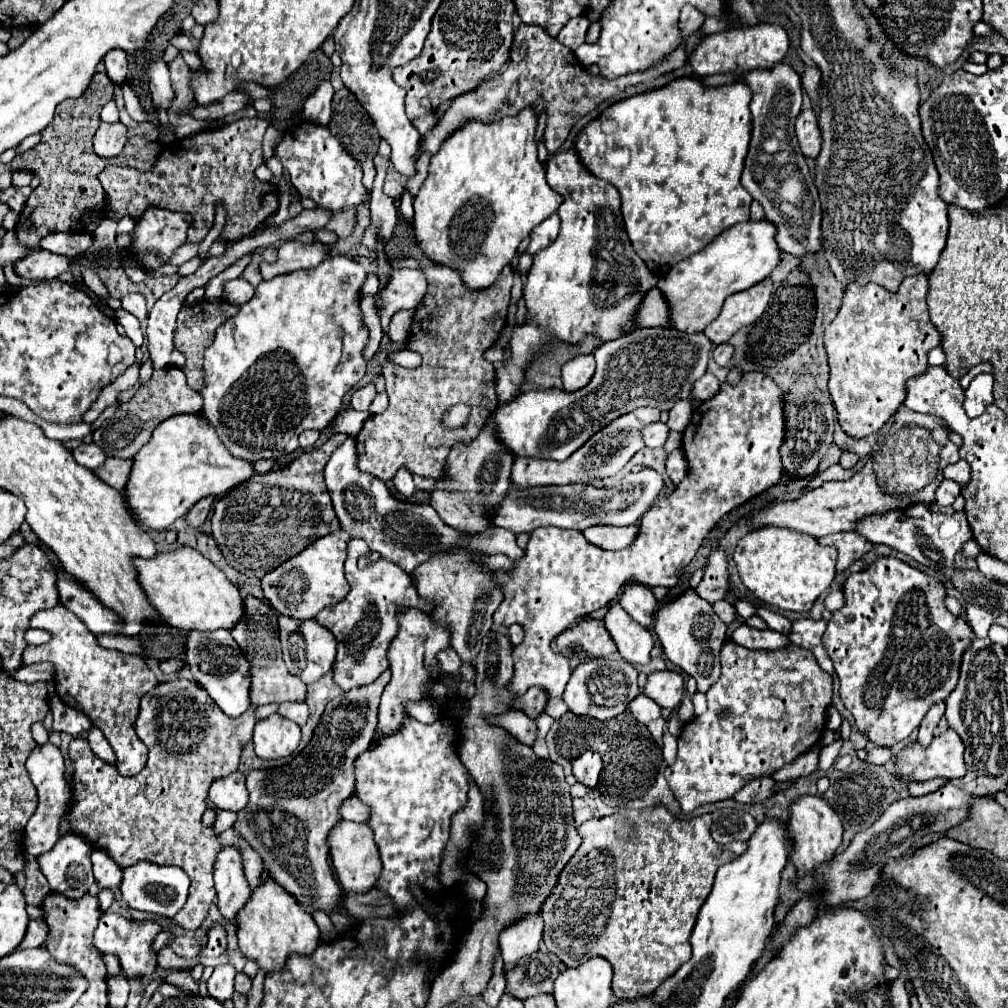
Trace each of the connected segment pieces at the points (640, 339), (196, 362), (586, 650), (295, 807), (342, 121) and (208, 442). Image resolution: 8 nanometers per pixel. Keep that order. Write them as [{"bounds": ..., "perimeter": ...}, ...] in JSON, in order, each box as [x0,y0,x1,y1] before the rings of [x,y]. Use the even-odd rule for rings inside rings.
[{"bounds":[495,327,711,461],"perimeter":[[[673,327],[635,329],[597,349],[595,375],[583,389],[573,393],[565,389],[537,389],[505,403],[495,415],[497,437],[517,457],[531,455],[563,461],[601,427],[637,407],[653,405],[659,411],[671,411],[683,399],[697,409],[699,401],[691,397],[691,389],[705,375],[711,347],[703,333],[683,333]]]},{"bounds":[175,301,239,391],"perimeter":[[[199,301],[191,307],[183,307],[179,311],[179,317],[177,317],[177,329],[175,329],[175,347],[179,351],[185,353],[187,357],[187,363],[183,367],[185,375],[187,375],[187,383],[189,387],[193,387],[195,391],[201,391],[205,387],[205,375],[203,375],[203,367],[201,367],[201,357],[203,357],[203,351],[213,343],[213,337],[215,337],[215,331],[219,325],[223,325],[227,319],[231,319],[235,313],[239,311],[237,305],[231,305],[227,301]]]},{"bounds":[555,619,617,659],"perimeter":[[[583,619],[571,629],[555,637],[555,645],[561,655],[577,655],[581,659],[609,657],[617,651],[613,637],[609,635],[603,619]]]},{"bounds":[233,669,391,913],"perimeter":[[[387,669],[385,673],[381,673],[381,677],[375,683],[351,689],[335,697],[333,701],[329,701],[311,741],[297,757],[293,757],[289,763],[281,767],[253,769],[247,775],[249,805],[237,811],[233,829],[259,853],[269,875],[277,879],[277,883],[281,883],[285,889],[289,889],[291,895],[297,895],[297,901],[303,907],[307,907],[307,911],[323,909],[325,913],[331,913],[337,907],[337,899],[341,899],[341,887],[333,877],[325,839],[333,823],[341,819],[337,815],[337,807],[341,805],[341,799],[353,795],[353,757],[361,755],[361,751],[367,751],[371,747],[371,741],[375,737],[375,727],[377,727],[379,697],[385,685],[389,683],[389,679],[391,679],[391,671]]]},{"bounds":[327,111,381,191],"perimeter":[[[335,111],[333,117],[331,117],[331,121],[329,121],[329,125],[327,125],[327,129],[329,129],[329,131],[339,139],[339,143],[359,161],[359,165],[363,167],[363,185],[371,191],[371,183],[373,183],[373,179],[375,179],[373,159],[375,159],[377,149],[379,149],[379,143],[381,143],[381,137],[379,137],[375,125],[371,123],[371,119],[365,117],[365,121],[363,121],[363,117],[357,115],[357,113],[339,113],[339,111]]]},{"bounds":[127,415,253,529],"perimeter":[[[175,415],[165,419],[163,423],[157,425],[157,429],[153,431],[153,437],[149,439],[149,443],[135,455],[135,463],[133,463],[133,471],[127,483],[127,507],[131,509],[131,513],[141,519],[147,527],[151,529],[167,529],[175,519],[183,517],[193,503],[197,503],[203,495],[215,495],[221,497],[225,495],[229,489],[237,487],[237,483],[249,479],[249,475],[253,475],[253,461],[247,459],[237,459],[233,457],[227,447],[221,443],[215,427],[203,419],[203,415]]]}]

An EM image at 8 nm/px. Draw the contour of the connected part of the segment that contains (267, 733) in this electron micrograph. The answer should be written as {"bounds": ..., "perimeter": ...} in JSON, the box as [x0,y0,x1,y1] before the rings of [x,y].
{"bounds":[253,713,299,759],"perimeter":[[[273,713],[255,725],[253,745],[255,753],[261,759],[279,759],[293,753],[299,739],[299,725],[289,719],[283,719],[279,713]]]}

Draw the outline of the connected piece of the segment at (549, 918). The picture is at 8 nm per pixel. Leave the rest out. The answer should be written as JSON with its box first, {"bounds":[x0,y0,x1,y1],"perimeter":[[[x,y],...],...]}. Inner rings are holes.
{"bounds":[541,805,743,999],"perimeter":[[[655,805],[647,809],[629,809],[629,813],[619,811],[611,817],[589,819],[579,825],[577,831],[583,843],[573,859],[565,865],[565,871],[557,883],[557,891],[549,895],[541,913],[545,919],[543,941],[547,949],[567,967],[577,967],[597,955],[605,957],[613,967],[611,989],[617,999],[635,999],[637,995],[653,993],[657,985],[661,985],[683,963],[689,961],[689,937],[697,921],[697,911],[711,891],[715,871],[719,865],[743,853],[743,843],[741,847],[731,849],[723,849],[719,843],[715,843],[709,835],[709,823],[711,815],[699,815],[691,821],[681,821],[673,817],[663,805]],[[617,819],[629,819],[635,825],[635,833],[629,841],[617,839]]]}

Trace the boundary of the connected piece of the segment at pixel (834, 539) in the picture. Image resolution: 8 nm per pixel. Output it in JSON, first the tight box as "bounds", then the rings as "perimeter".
{"bounds":[817,531,873,571],"perimeter":[[[841,531],[841,533],[833,533],[827,537],[817,539],[821,545],[833,545],[839,551],[837,557],[837,571],[845,571],[855,559],[859,559],[861,555],[865,555],[867,551],[873,549],[873,545],[863,539],[861,535],[855,535],[853,531]]]}

